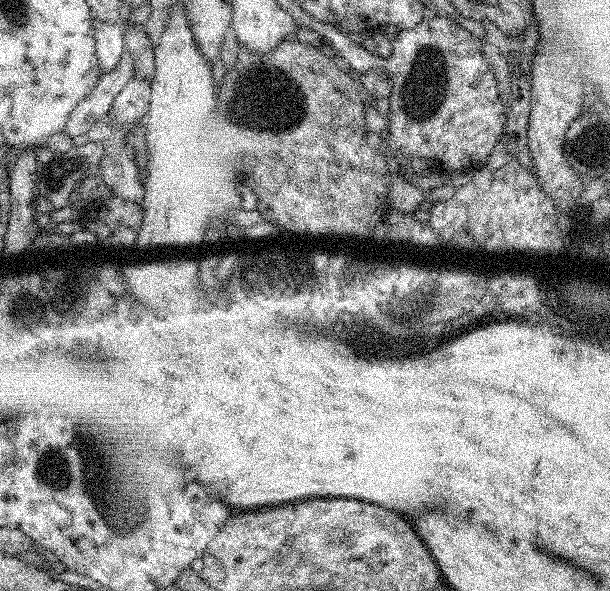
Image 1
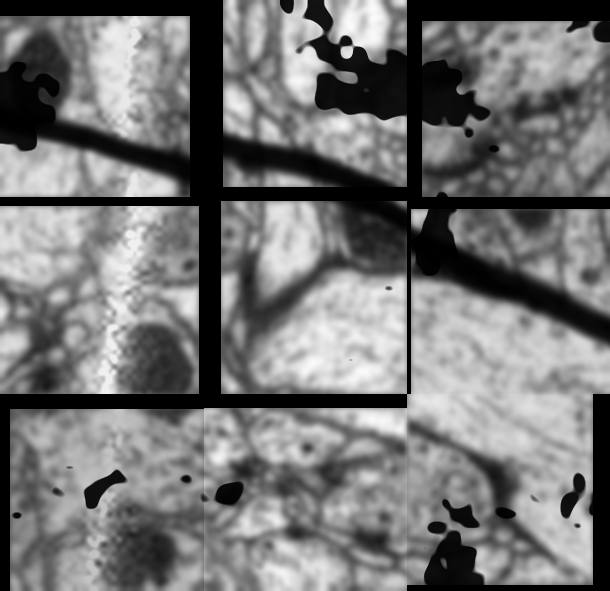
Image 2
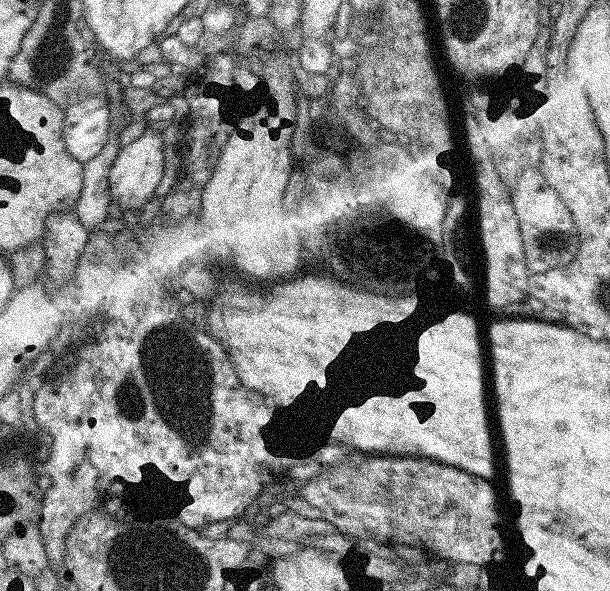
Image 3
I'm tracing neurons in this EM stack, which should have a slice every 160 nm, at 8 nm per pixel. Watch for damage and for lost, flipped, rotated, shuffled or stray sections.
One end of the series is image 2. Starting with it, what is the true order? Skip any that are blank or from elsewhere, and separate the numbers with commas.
2, 3, 1

